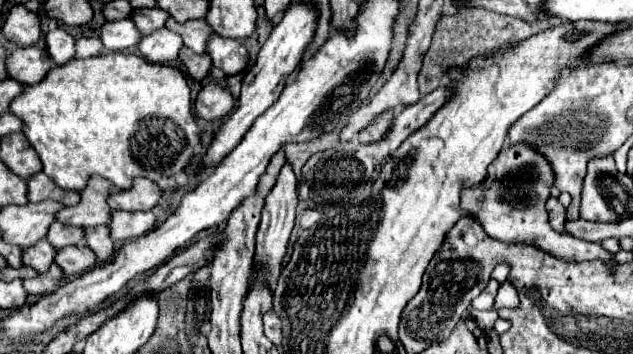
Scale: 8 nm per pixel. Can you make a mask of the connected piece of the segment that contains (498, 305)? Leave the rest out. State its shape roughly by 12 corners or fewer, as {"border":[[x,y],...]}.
{"border":[[505,281],[499,287],[495,309],[517,309],[515,287]]}

